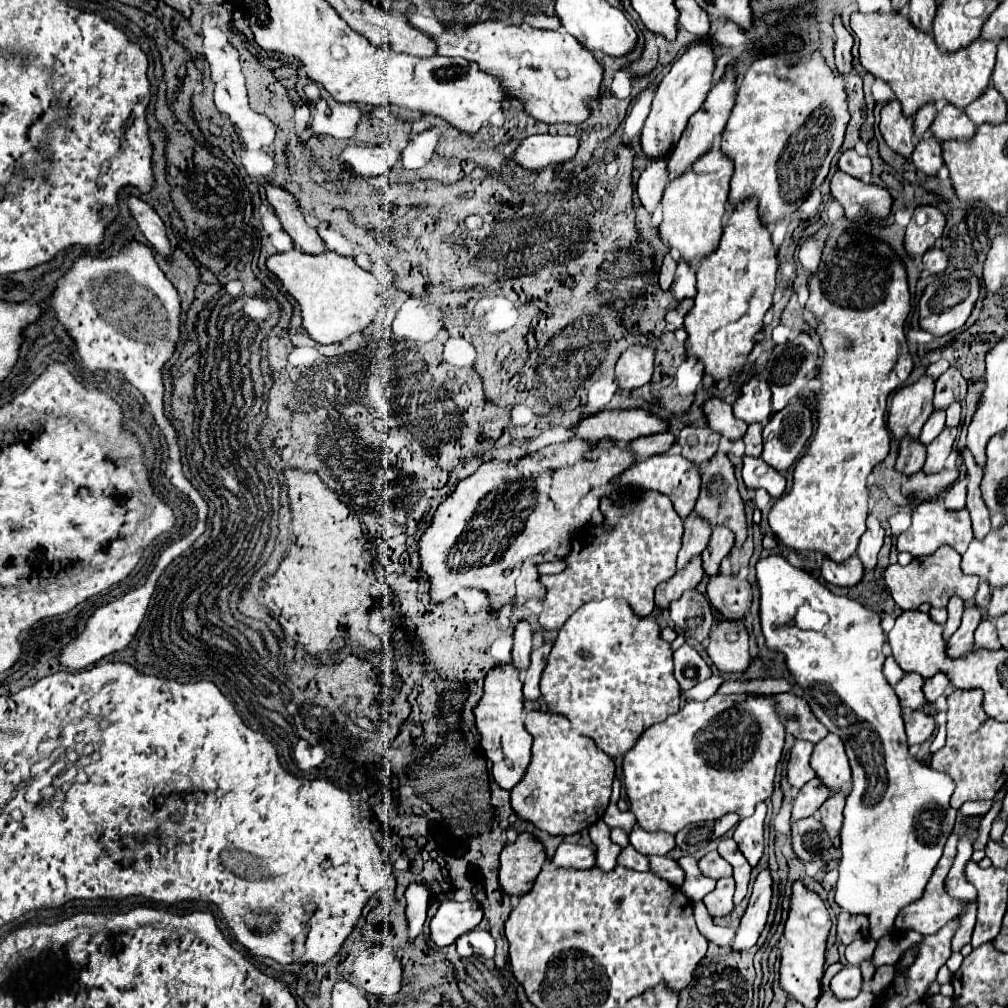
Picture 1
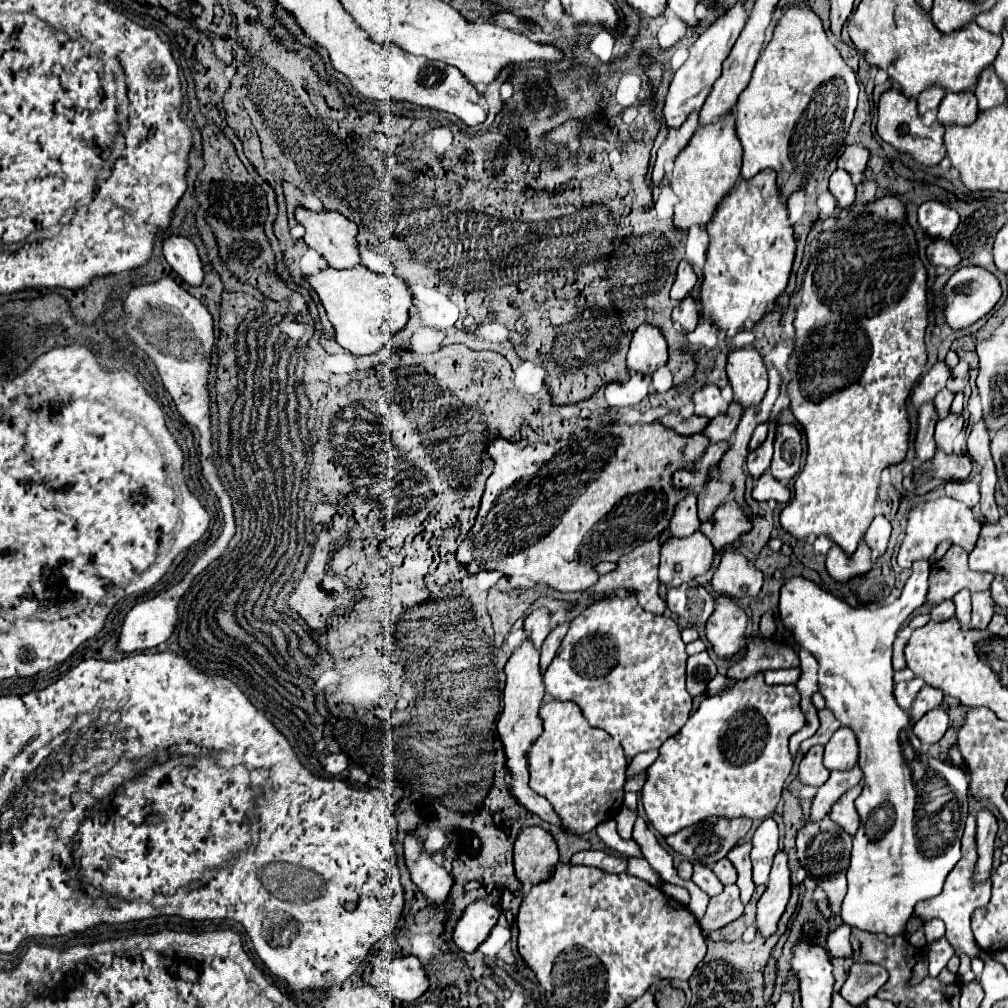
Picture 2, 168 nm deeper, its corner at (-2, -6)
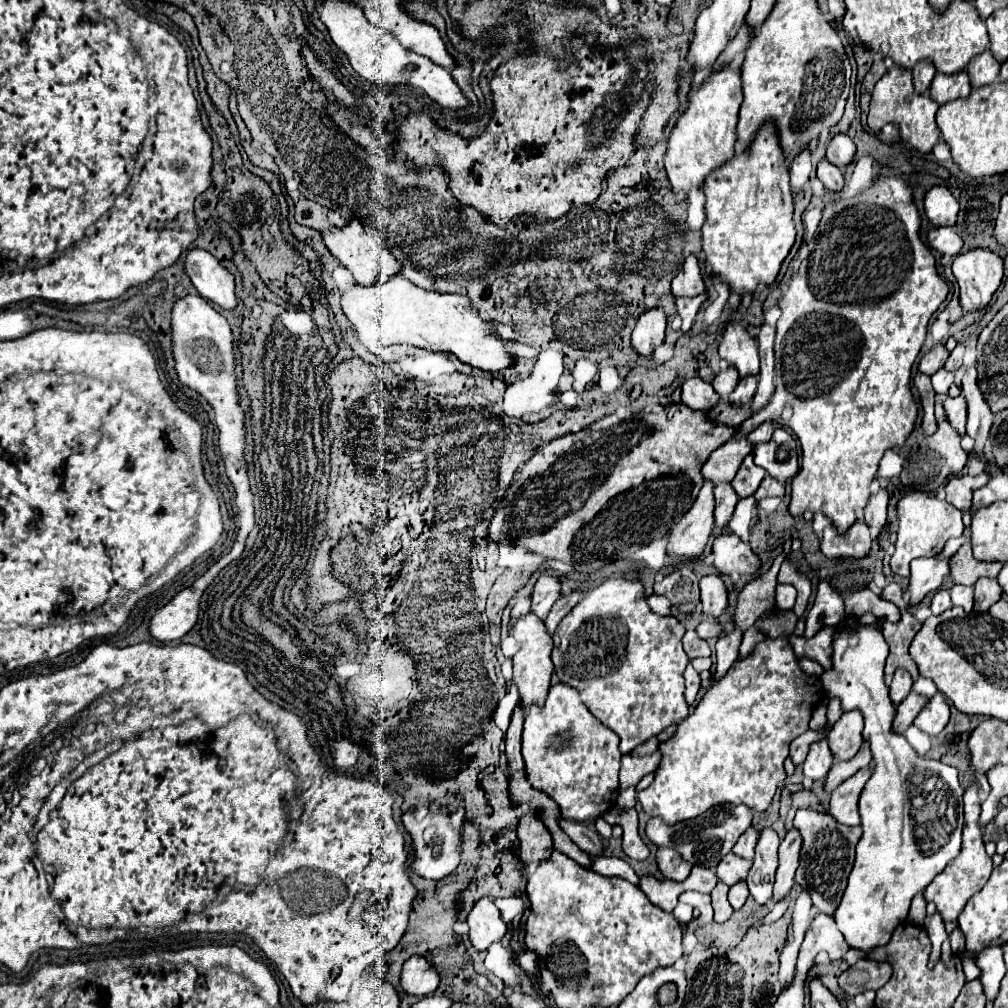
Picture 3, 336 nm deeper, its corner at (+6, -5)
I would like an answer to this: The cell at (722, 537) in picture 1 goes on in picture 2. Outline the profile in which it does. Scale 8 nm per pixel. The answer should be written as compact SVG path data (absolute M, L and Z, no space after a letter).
M734 499L724 501L710 519L702 521L702 527L700 527L700 531L708 535L716 551L726 547L728 543L734 543L736 539L740 539L740 535L748 533L750 529L752 529L750 517Z

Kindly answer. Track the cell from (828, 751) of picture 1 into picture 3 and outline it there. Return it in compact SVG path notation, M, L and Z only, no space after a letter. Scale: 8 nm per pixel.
M860 712L842 714L842 718L828 732L826 740L832 750L834 762L852 758L862 744L862 716L860 716Z

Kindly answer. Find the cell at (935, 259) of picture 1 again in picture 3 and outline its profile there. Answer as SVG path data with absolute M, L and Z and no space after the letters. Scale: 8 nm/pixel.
M948 226L932 228L928 232L928 244L942 256L958 256L962 250L962 238Z

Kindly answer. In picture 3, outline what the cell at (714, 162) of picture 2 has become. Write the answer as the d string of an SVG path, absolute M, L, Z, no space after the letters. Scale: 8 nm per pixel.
M726 64L722 70L710 74L704 80L702 88L694 94L690 106L682 110L668 140L664 166L674 194L686 196L692 188L700 188L710 172L714 172L734 156L736 120L740 104L740 72L736 68Z

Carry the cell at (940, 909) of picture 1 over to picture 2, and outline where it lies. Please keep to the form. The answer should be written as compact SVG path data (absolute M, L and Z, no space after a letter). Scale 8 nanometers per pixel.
M968 815L966 819L966 829L964 829L964 837L962 837L962 859L956 863L956 869L952 869L952 873L946 877L944 889L940 895L928 899L928 901L920 901L914 909L914 913L922 919L922 921L930 921L930 919L942 919L946 925L946 939L952 943L952 947L956 949L956 955L966 953L968 957L976 957L980 953L980 947L974 941L972 929L970 929L970 917L974 913L974 909L986 905L990 901L992 895L992 883L982 881L982 883L974 883L972 881L972 869L976 865L976 817Z

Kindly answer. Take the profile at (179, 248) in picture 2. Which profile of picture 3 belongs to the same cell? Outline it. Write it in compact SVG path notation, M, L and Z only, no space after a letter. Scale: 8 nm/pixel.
M192 248L182 258L182 264L184 274L190 278L192 286L202 298L216 302L222 308L238 306L232 274L210 252L202 248Z

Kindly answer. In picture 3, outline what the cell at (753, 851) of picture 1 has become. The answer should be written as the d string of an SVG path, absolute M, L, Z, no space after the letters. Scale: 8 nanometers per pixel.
M772 828L760 830L758 844L756 844L756 856L752 862L752 868L748 872L748 888L750 894L758 904L766 904L772 898L772 876L776 872L776 852L778 852L778 834Z

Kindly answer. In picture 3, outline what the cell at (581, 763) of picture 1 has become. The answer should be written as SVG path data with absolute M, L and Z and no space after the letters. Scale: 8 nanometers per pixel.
M556 684L550 688L544 706L532 708L532 712L526 712L524 718L522 758L526 764L526 778L532 788L538 788L558 804L562 818L574 822L596 820L612 808L614 798L618 796L618 770L622 758L618 742L620 738L610 728L600 724L600 720L596 720L588 708L584 708L576 690L566 688L564 684Z

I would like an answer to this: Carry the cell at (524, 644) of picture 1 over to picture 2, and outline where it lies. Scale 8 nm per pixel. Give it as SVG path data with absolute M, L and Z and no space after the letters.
M538 607L534 609L526 619L524 619L524 629L528 639L536 645L542 647L546 635L550 633L550 609L548 607Z

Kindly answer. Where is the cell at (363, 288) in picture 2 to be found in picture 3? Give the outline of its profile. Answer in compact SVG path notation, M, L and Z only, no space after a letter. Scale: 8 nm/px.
M392 276L372 286L354 284L340 292L340 308L354 328L354 336L372 354L392 344L412 344L424 350L450 352L462 362L482 370L502 370L512 364L512 354L494 334L492 322L482 320L466 296L428 292L412 282Z

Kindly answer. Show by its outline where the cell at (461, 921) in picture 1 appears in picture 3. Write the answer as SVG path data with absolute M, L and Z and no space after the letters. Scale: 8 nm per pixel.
M480 898L472 906L466 922L470 926L468 940L476 950L486 950L490 944L498 942L508 930L508 926L500 918L500 910L490 898Z

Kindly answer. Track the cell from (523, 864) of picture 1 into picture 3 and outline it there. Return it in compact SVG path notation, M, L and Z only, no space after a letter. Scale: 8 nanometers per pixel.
M528 812L520 818L518 824L518 840L520 840L520 862L532 864L548 860L552 854L552 838L550 832L540 824L540 818L536 812Z

